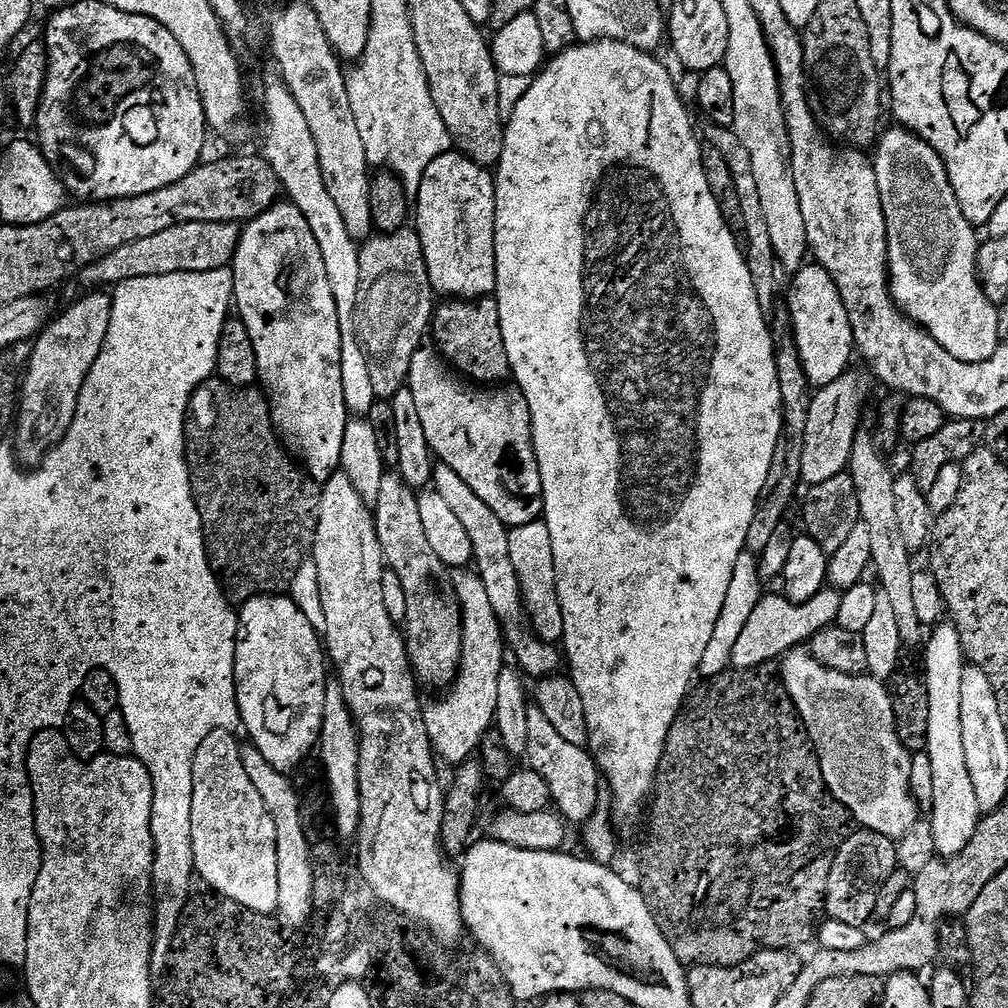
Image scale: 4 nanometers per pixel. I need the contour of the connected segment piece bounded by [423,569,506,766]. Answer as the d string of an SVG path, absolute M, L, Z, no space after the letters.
M467 569L452 572L452 585L463 610L463 650L456 680L444 702L423 707L424 725L431 738L433 751L443 760L458 766L471 759L479 749L481 738L493 727L498 706L498 681L506 667L506 642L503 629L487 597L480 576Z

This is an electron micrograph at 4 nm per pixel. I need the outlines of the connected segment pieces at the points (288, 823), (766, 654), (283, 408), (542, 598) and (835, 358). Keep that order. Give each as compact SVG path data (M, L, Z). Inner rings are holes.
M251 742L241 747L242 766L246 766L246 774L250 782L254 782L258 794L262 794L262 802L266 802L266 810L274 818L274 830L278 834L278 875L280 876L280 902L285 916L297 921L301 926L307 925L312 916L312 904L316 895L316 873L312 867L312 855L306 842L306 834L302 830L302 814L300 813L300 794L295 783L291 784L285 773L274 770L266 758L262 758L262 750L258 750Z
M825 586L818 594L814 594L814 598L810 598L810 602L801 604L790 602L783 594L765 595L758 606L754 606L754 614L750 614L750 619L734 645L731 667L758 668L772 662L768 660L779 661L793 648L807 645L814 634L835 625L840 598L841 593L831 586Z
M277 202L265 212L249 220L246 230L241 231L238 250L234 254L232 263L232 277L234 278L234 290L232 298L238 318L250 330L250 342L254 342L254 358L258 358L259 387L268 397L272 409L272 424L276 427L276 435L280 437L285 449L294 454L297 461L302 462L302 467L313 480L323 482L329 480L340 468L342 458L342 438L346 438L346 426L350 419L350 413L344 395L342 394L342 334L338 322L338 306L334 302L334 294L330 290L330 278L326 278L326 262L322 262L322 250L318 250L318 241L314 239L314 230L310 230L310 222L291 202Z
M543 519L530 522L526 526L518 526L509 531L510 562L514 566L514 574L518 576L520 593L528 613L532 631L541 640L560 642L564 638L562 622L562 606L558 602L558 586L554 570L554 546L550 546L550 530Z
M815 262L805 263L791 277L786 307L791 320L792 337L795 340L798 358L809 385L819 390L830 386L854 360L852 331L846 318L845 307L829 275Z

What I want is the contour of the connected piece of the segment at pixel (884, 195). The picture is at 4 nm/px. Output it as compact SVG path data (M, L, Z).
M892 126L892 129L883 136L884 133L875 141L874 149L876 148L876 156L873 155L871 161L872 170L876 175L878 194L882 204L882 214L886 224L886 238L888 239L886 279L892 302L911 323L921 325L936 339L938 346L945 348L954 358L958 358L962 362L982 362L986 358L990 358L990 354L996 352L1002 341L998 334L998 307L991 304L986 298L984 289L980 287L979 277L976 274L976 253L980 251L981 246L981 241L979 239L976 240L977 229L966 218L966 214L962 214L962 206L958 206L958 198L954 194L954 186L950 182L948 171L940 155L926 141L921 139L920 136L913 135L908 129L899 126Z

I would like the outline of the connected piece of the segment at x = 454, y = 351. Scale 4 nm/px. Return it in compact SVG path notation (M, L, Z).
M449 299L441 308L439 305L435 309L430 336L445 361L469 381L480 386L496 386L509 379L512 367L506 354L506 342L502 338L502 326L495 299Z

